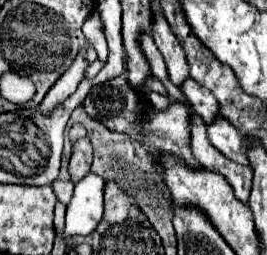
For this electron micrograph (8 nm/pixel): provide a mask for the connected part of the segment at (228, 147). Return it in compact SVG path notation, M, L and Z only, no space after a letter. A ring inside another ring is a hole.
M217 116L213 122L209 122L207 138L227 158L231 158L239 164L247 164L247 158L243 158L243 136L233 124L227 122L227 118Z

